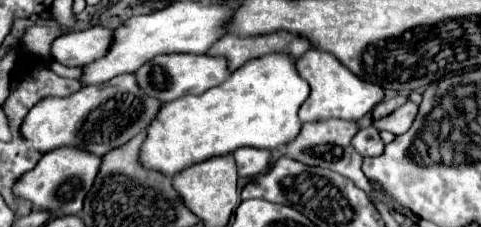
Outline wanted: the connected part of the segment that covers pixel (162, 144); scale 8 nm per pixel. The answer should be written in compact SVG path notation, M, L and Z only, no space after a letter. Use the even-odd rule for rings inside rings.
M282 52L254 58L246 62L242 68L234 70L224 84L206 90L202 96L186 94L174 102L166 102L162 106L162 112L158 112L154 124L150 124L150 128L146 130L148 136L146 144L142 144L140 160L142 164L146 164L146 168L154 168L158 172L166 172L166 176L174 176L182 168L188 168L190 164L198 164L202 160L234 152L236 148L242 146L266 148L266 150L274 150L280 146L284 148L298 136L302 128L298 110L308 96L310 96L310 86L306 80L298 76L296 58Z

